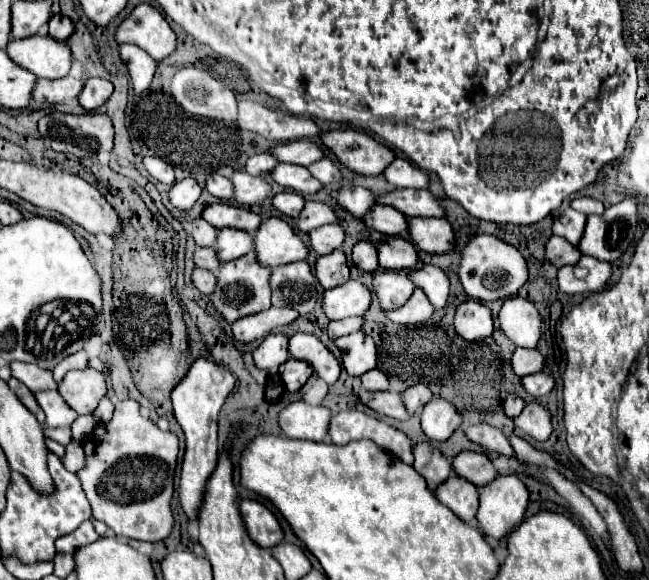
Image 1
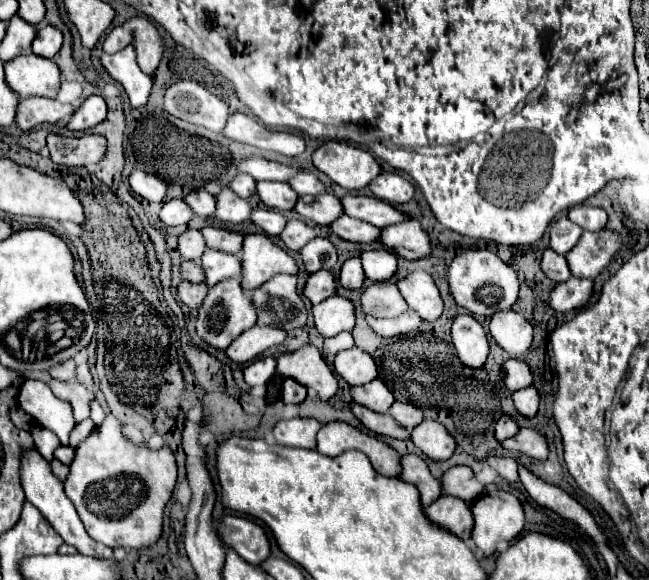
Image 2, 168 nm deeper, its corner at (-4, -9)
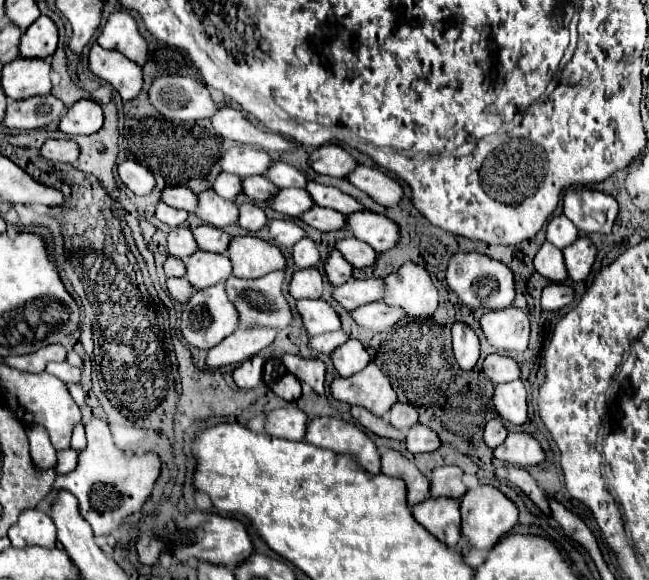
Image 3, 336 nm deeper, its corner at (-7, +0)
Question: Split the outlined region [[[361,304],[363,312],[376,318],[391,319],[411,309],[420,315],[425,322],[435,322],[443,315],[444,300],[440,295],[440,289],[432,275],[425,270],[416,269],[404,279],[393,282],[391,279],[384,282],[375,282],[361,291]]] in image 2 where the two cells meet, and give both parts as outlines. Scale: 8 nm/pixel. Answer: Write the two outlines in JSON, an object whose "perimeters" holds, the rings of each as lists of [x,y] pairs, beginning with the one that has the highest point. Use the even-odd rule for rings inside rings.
{"perimeters":[[[[416,269],[404,279],[398,279],[397,288],[409,309],[425,322],[435,322],[443,315],[445,304],[440,289],[425,270]]],[[[391,279],[375,282],[361,291],[363,312],[376,318],[391,319],[409,309],[401,296],[397,283]]]]}

